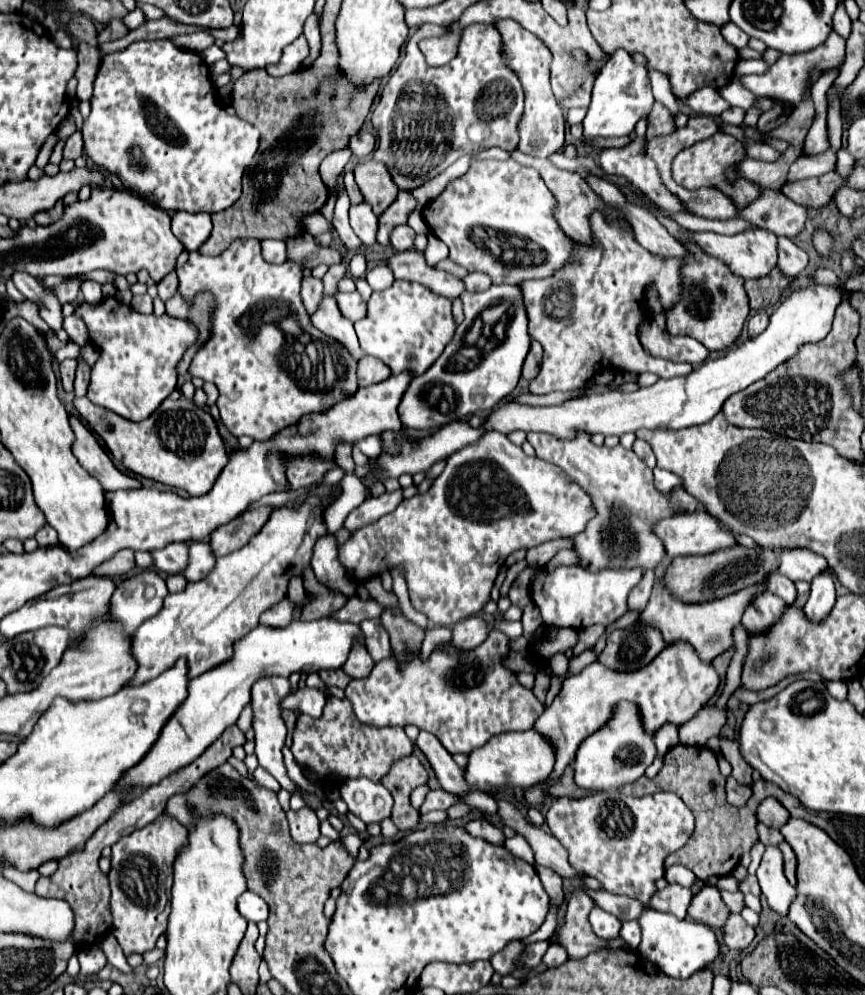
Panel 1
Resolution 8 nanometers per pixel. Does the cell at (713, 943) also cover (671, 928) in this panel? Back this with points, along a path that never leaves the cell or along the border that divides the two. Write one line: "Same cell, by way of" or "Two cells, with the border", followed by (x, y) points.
Same cell, by way of (692, 939)

